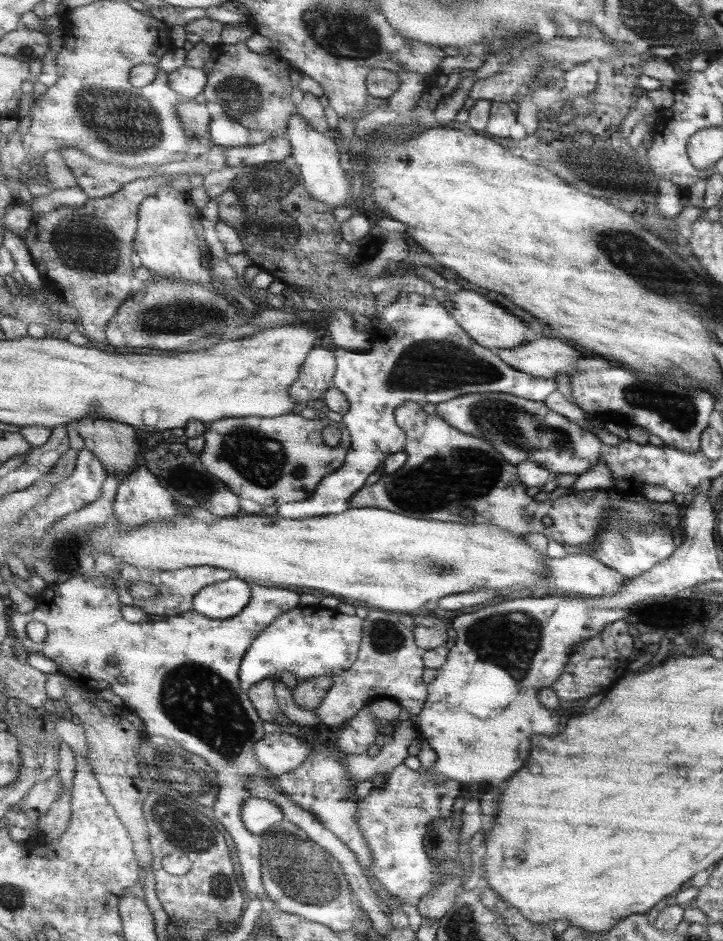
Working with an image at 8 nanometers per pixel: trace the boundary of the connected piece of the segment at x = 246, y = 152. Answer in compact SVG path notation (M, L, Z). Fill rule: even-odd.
M285 134L281 138L269 138L264 142L250 147L227 147L228 166L235 168L253 166L257 167L271 162L283 162L292 156L292 144Z

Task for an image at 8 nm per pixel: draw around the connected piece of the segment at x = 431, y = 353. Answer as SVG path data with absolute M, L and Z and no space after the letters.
M400 290L396 301L388 304L379 315L377 333L373 337L373 348L361 353L344 353L343 348L335 348L337 371L333 378L332 388L337 388L349 399L349 413L342 418L352 438L352 445L346 456L345 464L321 481L316 493L301 502L286 502L279 506L279 518L303 519L344 513L350 508L352 500L364 487L367 478L375 472L392 454L404 451L407 434L396 422L396 411L407 403L439 404L477 393L505 393L519 398L533 399L534 402L545 402L556 389L555 379L539 379L505 363L499 355L489 348L481 346L463 330L460 323L433 296Z

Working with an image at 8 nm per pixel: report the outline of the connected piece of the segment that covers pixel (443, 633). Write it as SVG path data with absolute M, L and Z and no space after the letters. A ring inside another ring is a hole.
M415 616L413 630L415 642L420 646L423 652L435 650L445 644L451 644L453 634L451 627L447 626L443 620L435 616Z

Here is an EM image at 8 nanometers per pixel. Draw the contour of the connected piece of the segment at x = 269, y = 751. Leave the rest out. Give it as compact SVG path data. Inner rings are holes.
M274 732L266 733L265 738L255 745L255 754L259 762L269 769L269 772L279 777L303 765L311 754L311 747L309 748L309 743L302 737L289 733Z

